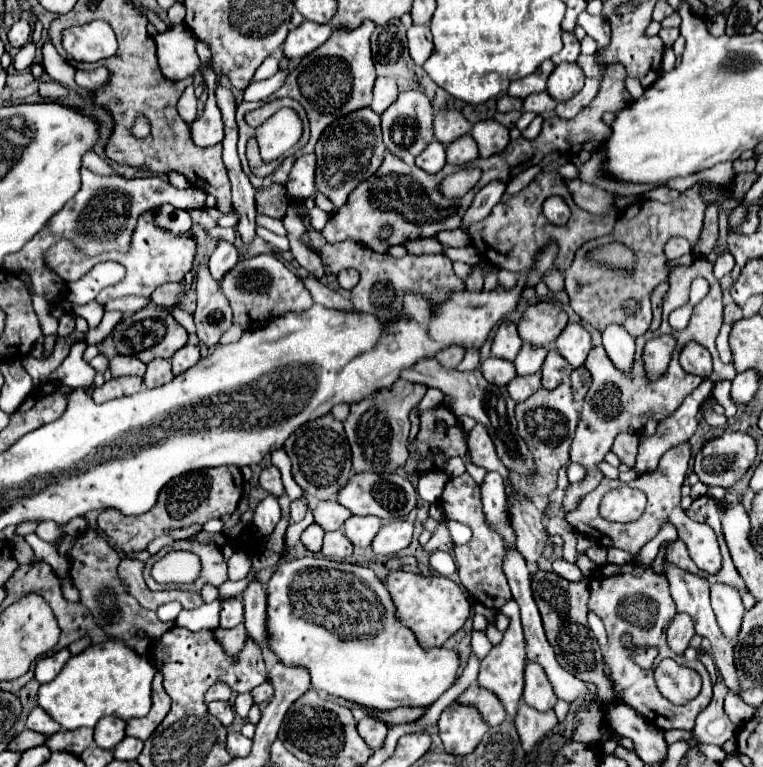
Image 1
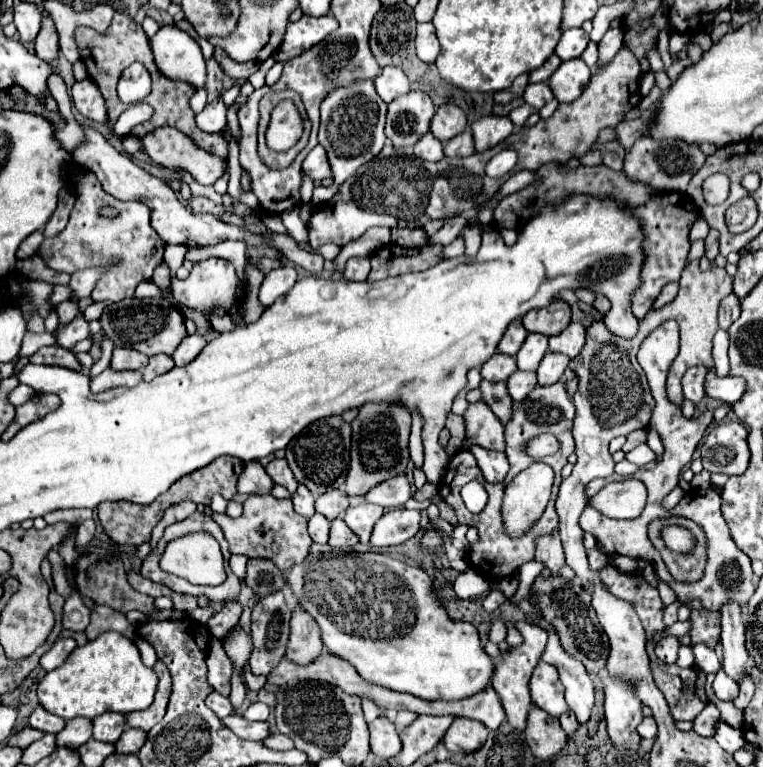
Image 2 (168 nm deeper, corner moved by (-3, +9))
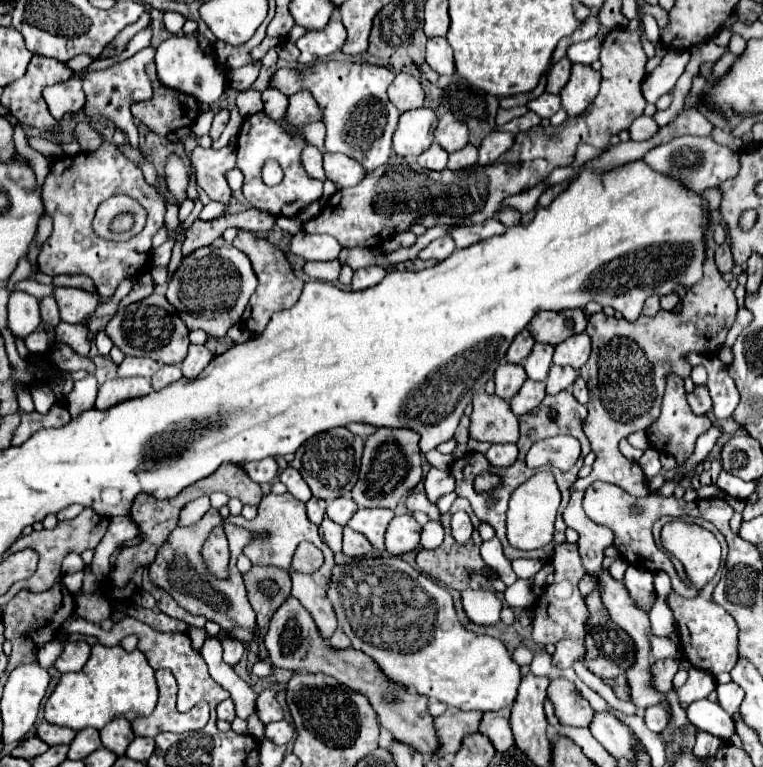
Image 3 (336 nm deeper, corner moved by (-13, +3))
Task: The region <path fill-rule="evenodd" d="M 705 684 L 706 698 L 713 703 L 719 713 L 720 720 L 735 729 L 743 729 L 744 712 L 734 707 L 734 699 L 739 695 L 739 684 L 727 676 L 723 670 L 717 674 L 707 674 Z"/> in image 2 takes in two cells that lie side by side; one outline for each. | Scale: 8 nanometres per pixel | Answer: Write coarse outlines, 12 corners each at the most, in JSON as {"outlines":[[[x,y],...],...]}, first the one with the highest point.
{"outlines":[[[723,670],[715,675],[712,689],[724,702],[739,695],[739,684]],[[707,674],[706,698],[713,703],[720,720],[735,729],[743,729],[744,712],[734,702],[718,699],[712,689],[716,674]]]}

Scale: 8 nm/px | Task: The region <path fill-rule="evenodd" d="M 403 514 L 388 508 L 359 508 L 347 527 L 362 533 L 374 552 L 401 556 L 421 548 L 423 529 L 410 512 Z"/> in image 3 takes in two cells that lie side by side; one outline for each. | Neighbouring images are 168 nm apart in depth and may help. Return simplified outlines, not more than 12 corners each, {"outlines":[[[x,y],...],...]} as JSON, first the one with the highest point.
{"outlines":[[[359,508],[347,527],[362,533],[384,554],[385,533],[396,514]],[[410,512],[393,517],[385,553],[421,548],[423,526]]]}

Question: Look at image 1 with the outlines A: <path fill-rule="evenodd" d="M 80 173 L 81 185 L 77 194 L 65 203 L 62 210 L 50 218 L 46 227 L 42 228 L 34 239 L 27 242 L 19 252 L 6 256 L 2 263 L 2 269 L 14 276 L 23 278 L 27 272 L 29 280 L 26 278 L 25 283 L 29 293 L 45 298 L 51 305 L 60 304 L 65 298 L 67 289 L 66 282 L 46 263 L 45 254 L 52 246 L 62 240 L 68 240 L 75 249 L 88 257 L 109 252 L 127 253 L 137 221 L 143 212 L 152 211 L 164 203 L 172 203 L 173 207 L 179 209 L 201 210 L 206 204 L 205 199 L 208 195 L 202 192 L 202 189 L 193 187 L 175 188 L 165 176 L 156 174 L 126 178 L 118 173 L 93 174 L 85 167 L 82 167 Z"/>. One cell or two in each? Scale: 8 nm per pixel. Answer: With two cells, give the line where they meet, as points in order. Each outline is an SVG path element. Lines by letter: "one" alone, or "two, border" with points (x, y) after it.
A: one

